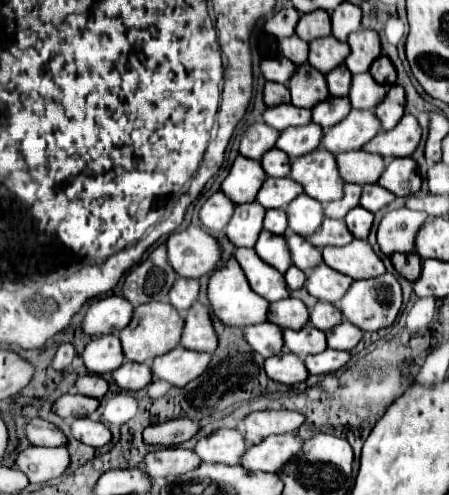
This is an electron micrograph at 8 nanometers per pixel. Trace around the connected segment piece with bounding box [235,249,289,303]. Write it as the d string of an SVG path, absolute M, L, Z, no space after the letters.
M237 249L235 253L251 289L265 297L269 303L273 301L281 301L285 297L289 297L287 291L287 283L283 279L283 273L279 273L277 269L269 267L257 253L255 249Z

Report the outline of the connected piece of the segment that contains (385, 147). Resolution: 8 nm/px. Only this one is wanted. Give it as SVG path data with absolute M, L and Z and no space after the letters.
M405 113L399 125L391 131L381 131L375 139L365 145L365 151L383 157L411 157L421 143L423 131L411 113Z

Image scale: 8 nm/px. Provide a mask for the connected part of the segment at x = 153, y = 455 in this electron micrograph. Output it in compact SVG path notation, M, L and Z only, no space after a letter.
M169 447L169 449L155 449L145 457L145 473L155 477L169 477L169 475L183 475L193 471L201 465L201 457L191 449Z

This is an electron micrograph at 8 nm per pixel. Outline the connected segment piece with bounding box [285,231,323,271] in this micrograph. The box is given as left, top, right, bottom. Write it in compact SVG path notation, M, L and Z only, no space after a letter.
M287 231L285 237L289 239L289 249L291 249L291 257L293 257L295 267L299 267L301 271L311 271L313 267L323 263L321 249L313 247L305 237L301 237L293 231Z

